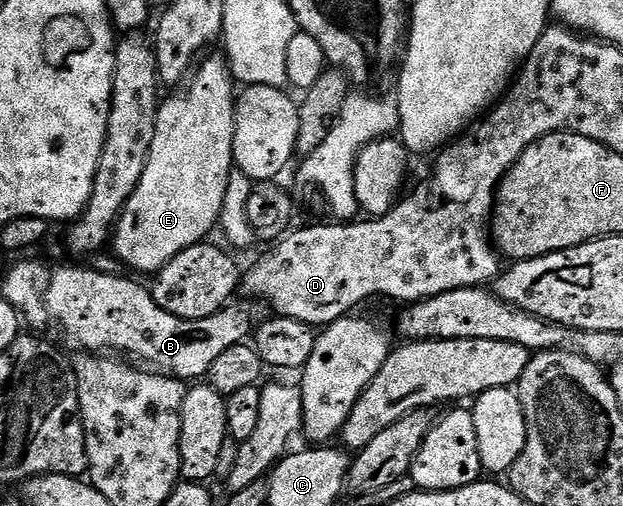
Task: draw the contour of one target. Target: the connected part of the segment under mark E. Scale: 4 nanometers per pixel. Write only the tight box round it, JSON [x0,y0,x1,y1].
[112,55,236,274]

